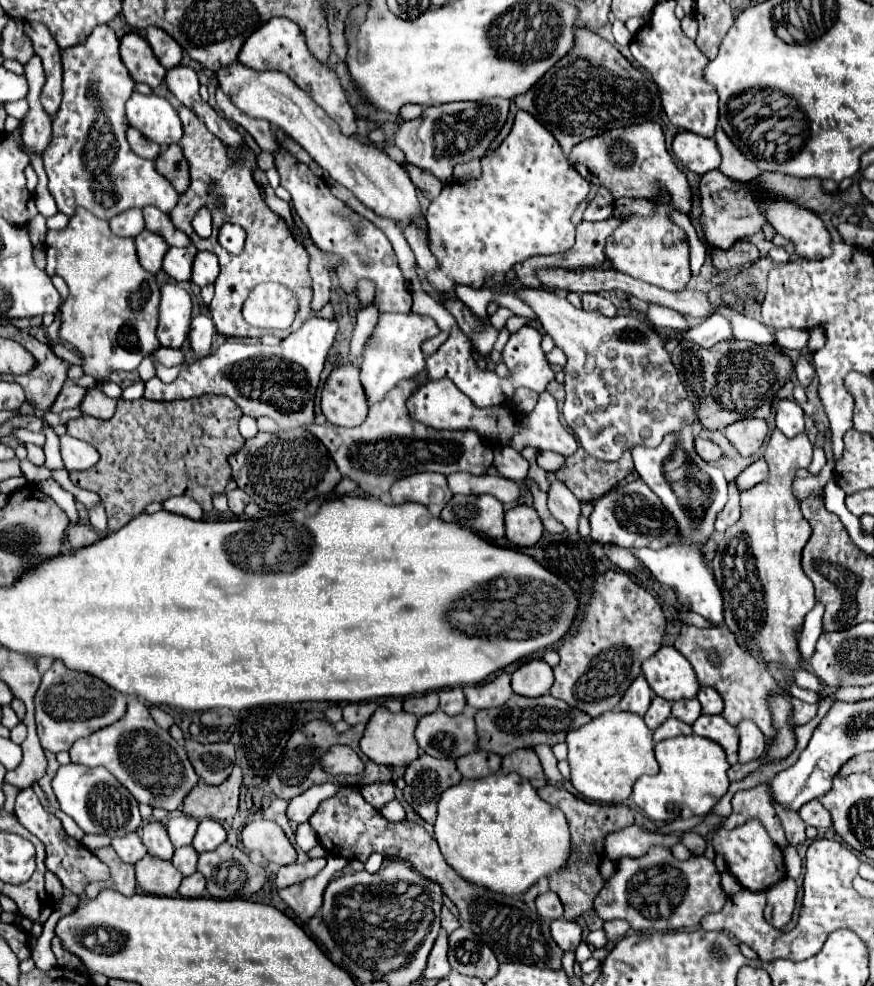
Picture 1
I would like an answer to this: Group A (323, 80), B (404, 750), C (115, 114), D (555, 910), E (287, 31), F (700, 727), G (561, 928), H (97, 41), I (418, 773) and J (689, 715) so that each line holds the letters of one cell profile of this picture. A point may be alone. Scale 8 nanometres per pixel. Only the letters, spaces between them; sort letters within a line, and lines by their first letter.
A E
B
C H
D
F
G
I
J

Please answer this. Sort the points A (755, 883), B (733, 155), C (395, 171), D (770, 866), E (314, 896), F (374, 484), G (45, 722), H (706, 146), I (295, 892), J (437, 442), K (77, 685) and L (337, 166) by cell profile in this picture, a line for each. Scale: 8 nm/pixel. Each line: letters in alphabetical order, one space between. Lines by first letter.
A D
B
C L
E I
F J
G K
H

